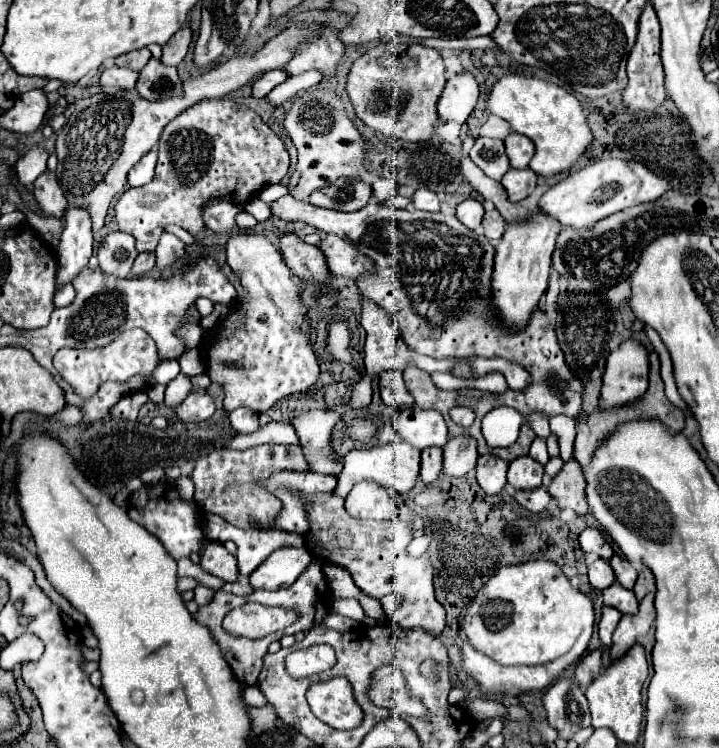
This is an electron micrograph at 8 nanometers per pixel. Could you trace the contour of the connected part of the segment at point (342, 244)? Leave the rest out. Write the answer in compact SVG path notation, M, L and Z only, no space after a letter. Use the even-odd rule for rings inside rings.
M323 236L319 248L323 250L327 258L327 266L333 276L345 276L345 278L359 278L367 272L375 270L373 260L363 256L353 244L349 244L343 238L337 236Z

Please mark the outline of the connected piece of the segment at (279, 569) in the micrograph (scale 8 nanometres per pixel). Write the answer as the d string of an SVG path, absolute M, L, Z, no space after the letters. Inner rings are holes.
M277 548L277 552L273 552L269 560L265 560L265 564L261 564L261 568L257 568L253 576L249 576L249 582L255 590L287 588L299 578L299 574L309 566L311 560L313 556L307 548Z

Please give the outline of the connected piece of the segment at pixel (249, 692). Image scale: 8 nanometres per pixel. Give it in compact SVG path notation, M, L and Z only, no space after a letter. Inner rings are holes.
M257 686L245 688L245 694L243 694L245 704L249 704L249 706L263 706L263 704L267 704L263 698L265 698L265 696L261 694L261 690L259 690Z

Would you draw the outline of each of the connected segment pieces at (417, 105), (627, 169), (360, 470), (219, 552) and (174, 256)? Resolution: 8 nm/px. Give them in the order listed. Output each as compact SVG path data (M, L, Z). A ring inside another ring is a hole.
M377 44L373 48L367 48L363 56L359 56L347 76L347 92L351 98L351 104L355 106L357 116L371 126L377 132L383 132L389 138L399 138L405 142L423 142L431 140L435 134L435 128L439 124L437 116L437 100L445 88L445 66L443 58L435 48L425 48L419 44Z
M599 160L581 170L571 172L565 180L551 186L539 200L539 212L557 218L561 226L571 228L591 228L597 220L611 216L613 212L625 210L633 204L643 204L649 200L657 200L669 190L669 182L665 178L655 176L643 164L623 164L623 160Z
M403 440L389 442L389 444L377 444L369 448L367 446L353 448L345 454L343 464L345 466L343 466L343 472L339 474L339 482L335 488L335 494L341 498L345 498L351 490L351 484L359 480L375 480L383 488L393 488L397 492L409 492L419 478L419 450Z
M209 542L201 552L201 568L225 582L235 582L239 578L237 560L225 550L221 542Z
M163 234L159 244L157 244L157 270L167 270L171 268L179 258L187 256L187 250L185 250L185 244L173 236L173 234Z

